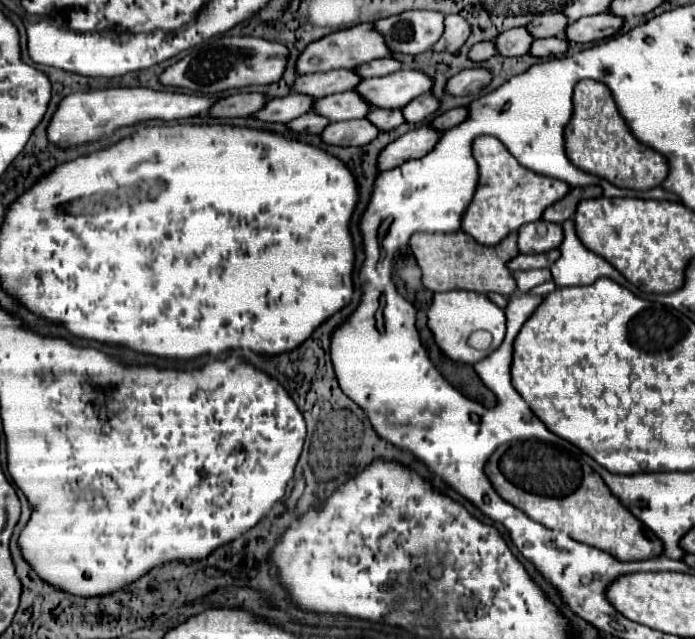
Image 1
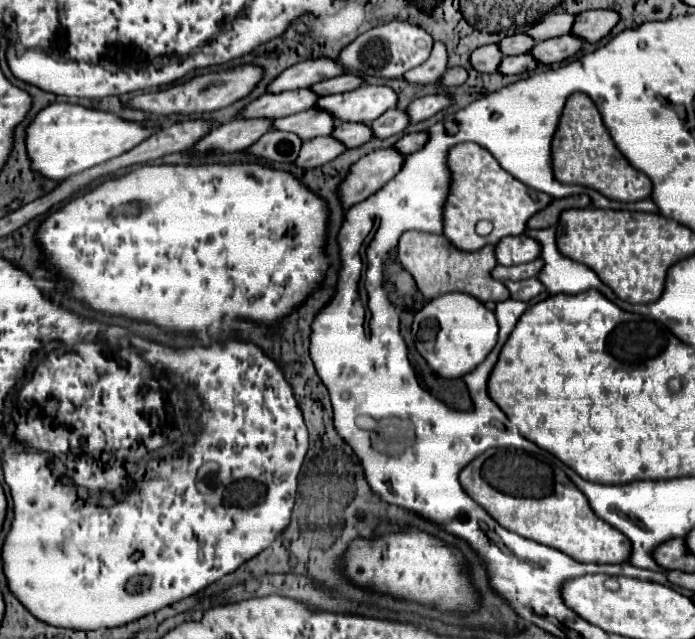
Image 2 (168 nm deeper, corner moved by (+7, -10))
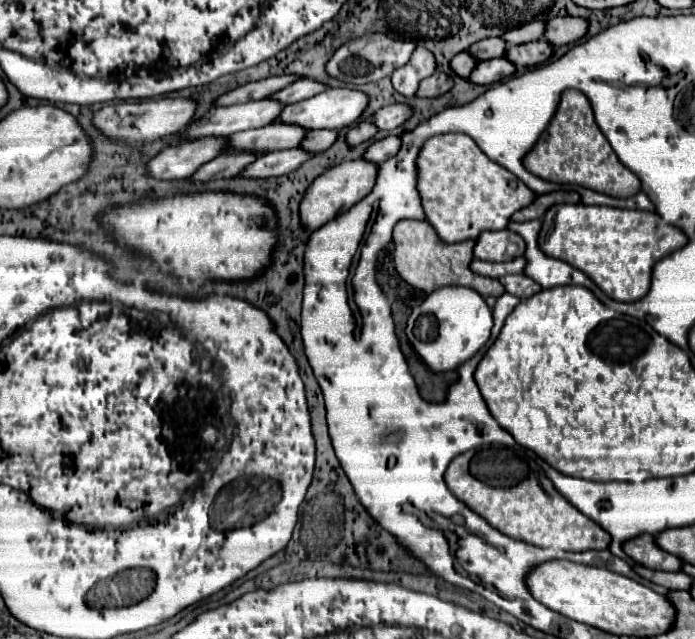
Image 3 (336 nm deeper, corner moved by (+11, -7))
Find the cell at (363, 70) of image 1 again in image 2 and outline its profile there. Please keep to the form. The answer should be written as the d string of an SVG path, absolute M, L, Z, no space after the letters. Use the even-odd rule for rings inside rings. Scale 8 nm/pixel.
M342 74L330 80L322 80L318 84L312 86L312 92L318 96L326 96L326 94L340 94L340 92L348 92L348 90L356 90L362 84L362 80L358 76L352 74Z

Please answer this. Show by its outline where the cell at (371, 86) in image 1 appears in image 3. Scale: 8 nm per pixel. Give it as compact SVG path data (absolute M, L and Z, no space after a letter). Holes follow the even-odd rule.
M328 89L300 103L286 105L276 121L296 123L306 129L344 129L358 121L368 107L368 97L358 89Z

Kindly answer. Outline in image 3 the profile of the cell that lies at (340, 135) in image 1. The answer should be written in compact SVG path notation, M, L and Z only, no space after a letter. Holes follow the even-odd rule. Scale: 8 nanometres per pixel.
M284 149L284 151L272 151L268 155L258 157L252 165L248 165L242 175L244 177L280 177L284 173L292 173L300 167L300 163L308 161L308 157L314 157L314 153L304 153L304 149Z

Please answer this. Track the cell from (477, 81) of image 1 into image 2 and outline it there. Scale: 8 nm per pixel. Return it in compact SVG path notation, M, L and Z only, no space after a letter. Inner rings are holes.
M424 96L424 98L412 100L410 106L406 108L406 114L410 124L418 124L426 118L432 118L436 112L444 110L446 106L448 106L448 98L444 96Z

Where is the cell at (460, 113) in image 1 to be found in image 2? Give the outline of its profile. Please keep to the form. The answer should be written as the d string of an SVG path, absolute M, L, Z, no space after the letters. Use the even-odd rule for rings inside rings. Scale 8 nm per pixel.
M426 132L406 134L406 136L402 136L402 138L394 144L394 148L396 148L402 156L406 156L406 154L412 154L412 152L420 150L420 148L424 146L424 140L428 140L428 134L426 134Z

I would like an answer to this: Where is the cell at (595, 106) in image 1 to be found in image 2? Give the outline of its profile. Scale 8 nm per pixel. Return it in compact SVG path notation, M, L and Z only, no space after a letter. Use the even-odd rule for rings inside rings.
M572 94L566 102L558 130L552 138L552 172L562 184L578 184L594 188L610 200L638 202L650 196L652 182L646 174L630 166L630 162L614 146L596 104L586 94Z

